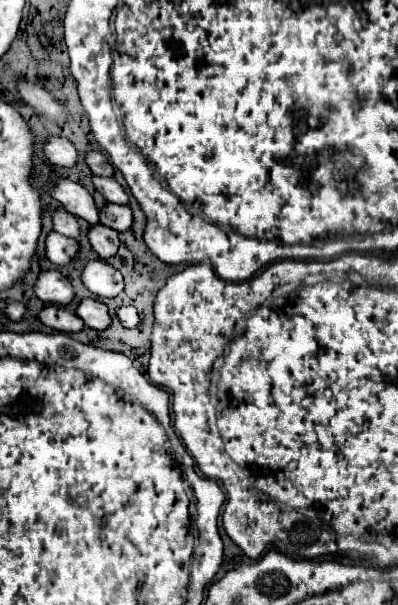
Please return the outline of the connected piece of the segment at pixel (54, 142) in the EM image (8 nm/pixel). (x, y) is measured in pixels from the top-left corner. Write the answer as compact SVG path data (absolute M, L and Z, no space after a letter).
M49 136L49 140L45 142L45 156L49 158L51 164L63 168L73 168L77 166L79 160L77 148L67 138L59 138L59 136Z

